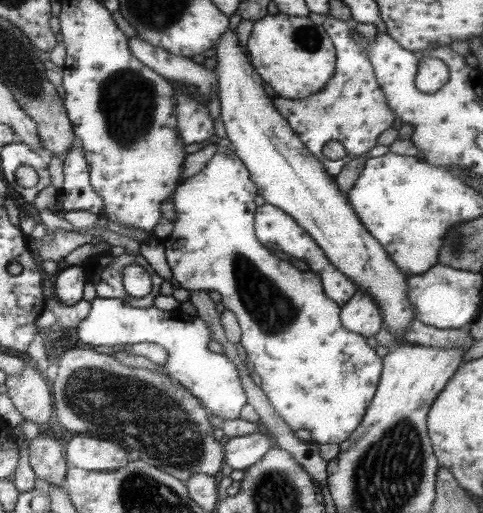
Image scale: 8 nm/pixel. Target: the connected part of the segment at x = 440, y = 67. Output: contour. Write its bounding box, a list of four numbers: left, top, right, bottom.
[415,57,449,95]

